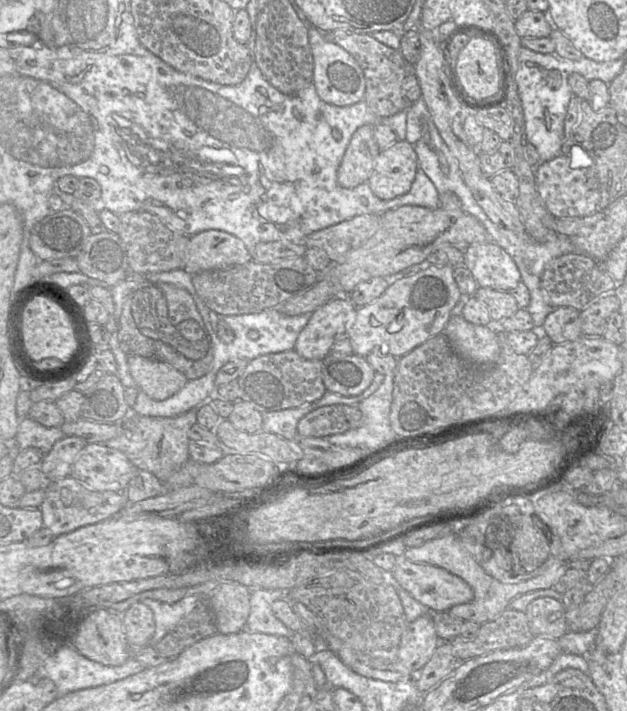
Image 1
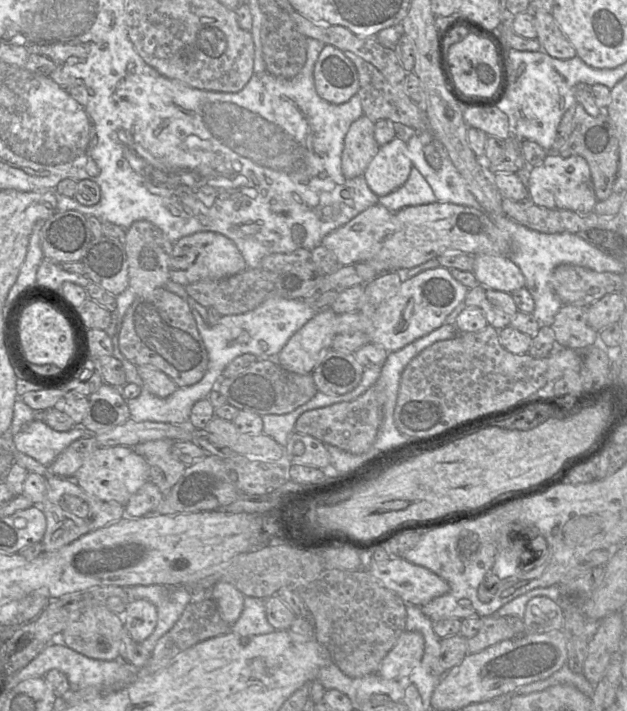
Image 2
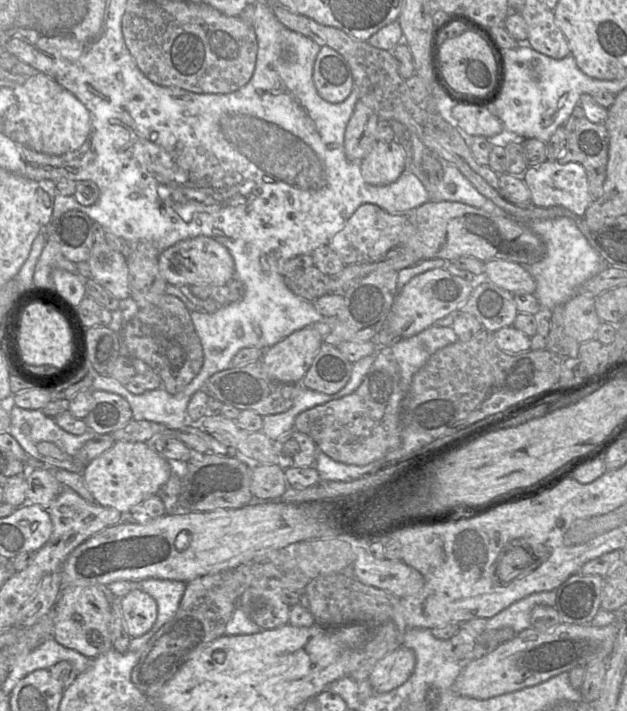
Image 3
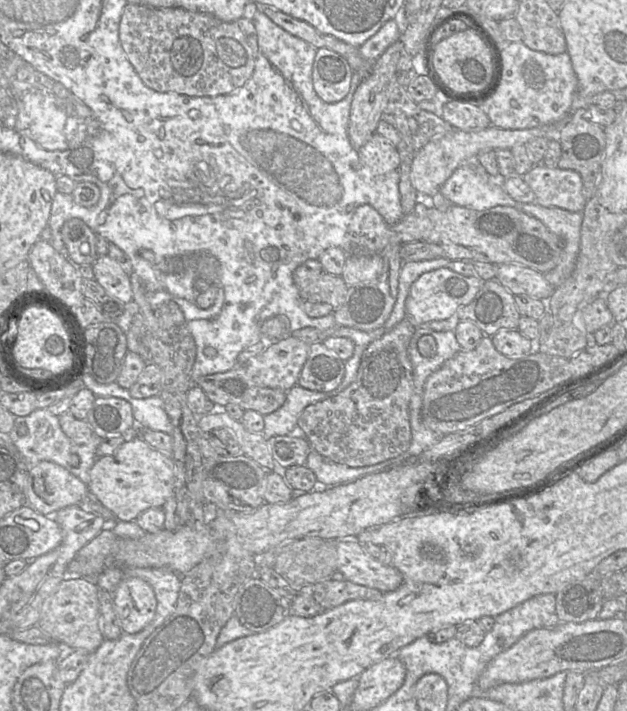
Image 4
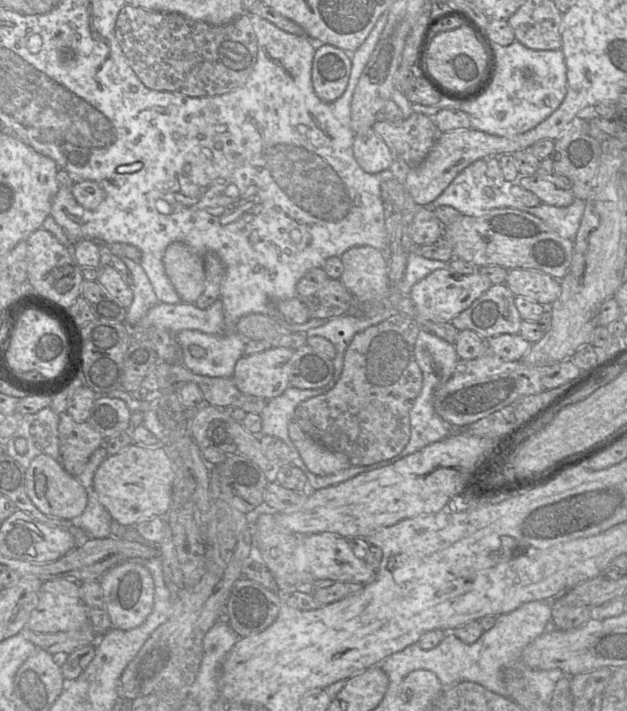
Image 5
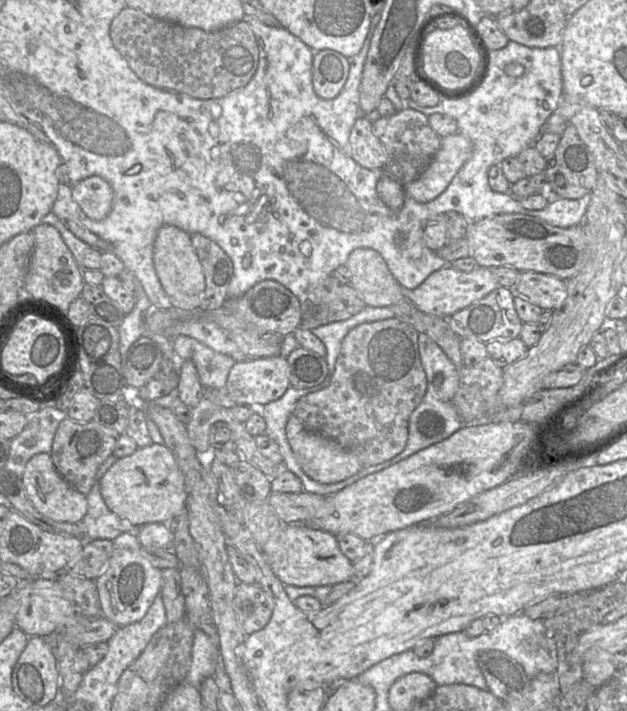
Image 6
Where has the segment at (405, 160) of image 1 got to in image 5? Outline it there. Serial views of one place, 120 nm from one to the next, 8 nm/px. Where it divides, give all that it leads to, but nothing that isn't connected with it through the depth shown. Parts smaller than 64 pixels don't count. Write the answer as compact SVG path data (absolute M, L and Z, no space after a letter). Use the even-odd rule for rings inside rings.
M372 127L355 134L353 154L359 166L370 174L389 169L392 162L388 146Z

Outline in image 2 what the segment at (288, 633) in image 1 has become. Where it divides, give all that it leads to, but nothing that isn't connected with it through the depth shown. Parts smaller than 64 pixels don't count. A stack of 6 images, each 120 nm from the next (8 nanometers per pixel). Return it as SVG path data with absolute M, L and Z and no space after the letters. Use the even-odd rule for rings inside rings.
M245 596L242 613L231 631L241 637L274 632L275 628L266 617L264 598Z

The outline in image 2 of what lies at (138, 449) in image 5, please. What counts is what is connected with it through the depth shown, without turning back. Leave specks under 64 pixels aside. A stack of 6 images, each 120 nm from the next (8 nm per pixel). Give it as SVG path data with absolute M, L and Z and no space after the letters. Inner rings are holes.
M98 447L75 473L74 481L92 497L106 502L115 501L125 506L129 499L149 481L149 466L131 447Z

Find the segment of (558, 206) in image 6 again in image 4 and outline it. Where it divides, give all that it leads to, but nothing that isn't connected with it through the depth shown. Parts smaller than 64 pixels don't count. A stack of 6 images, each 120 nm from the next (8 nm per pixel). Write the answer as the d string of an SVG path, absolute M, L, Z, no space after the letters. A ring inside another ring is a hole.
M537 203L522 204L521 211L541 221L549 231L562 240L562 258L559 264L544 274L555 289L573 272L580 248L583 212L570 212L557 207L543 207Z

